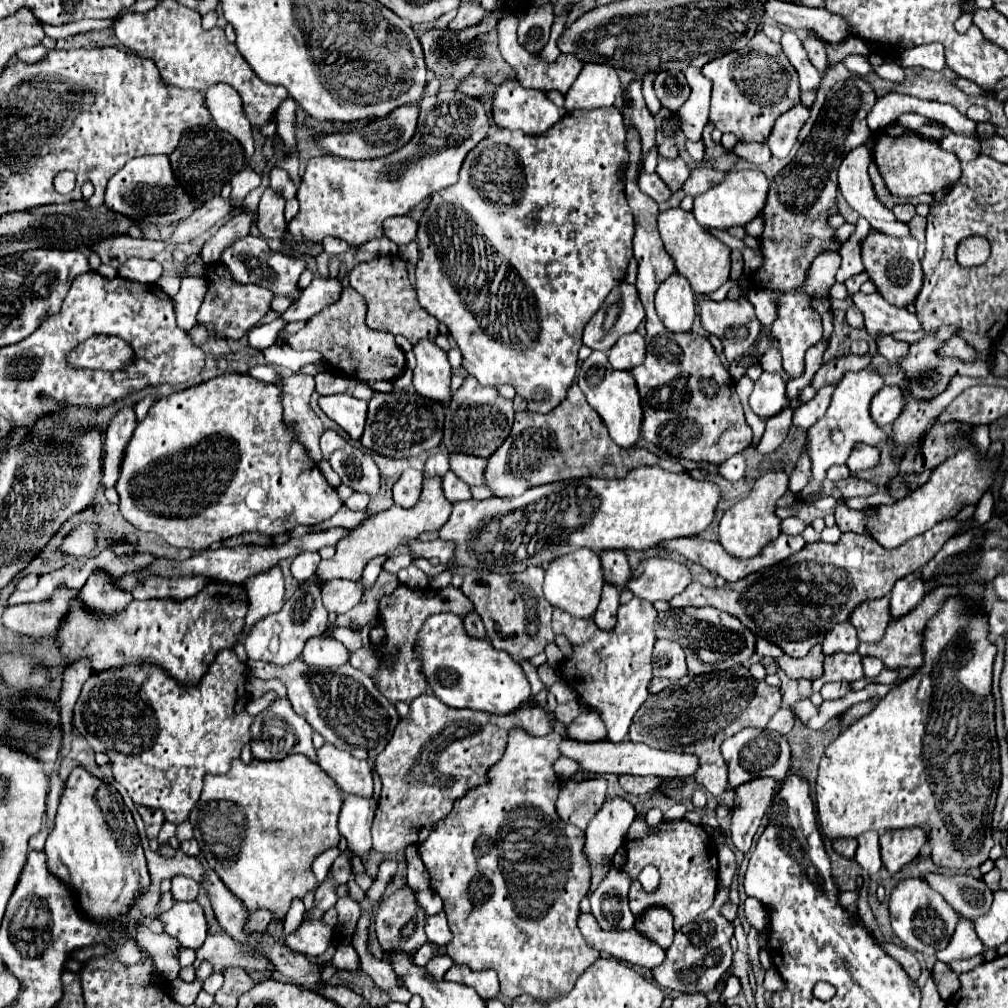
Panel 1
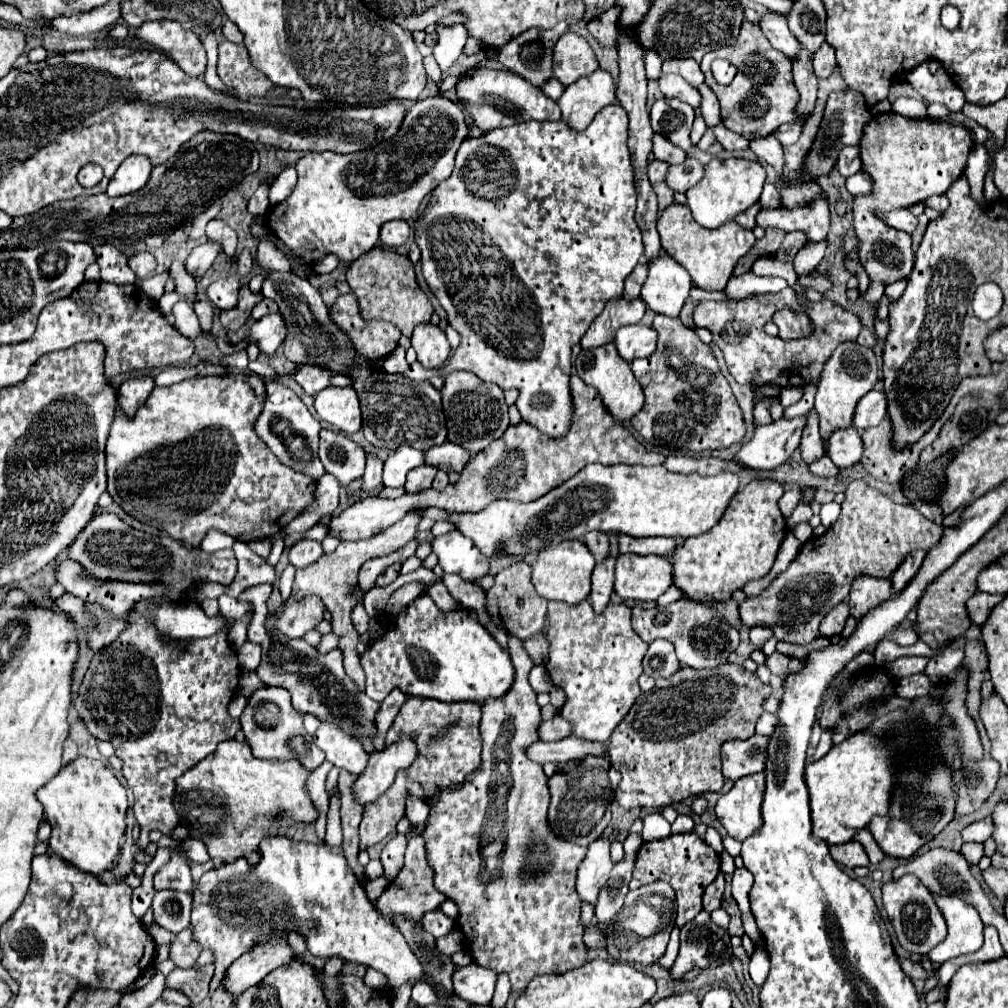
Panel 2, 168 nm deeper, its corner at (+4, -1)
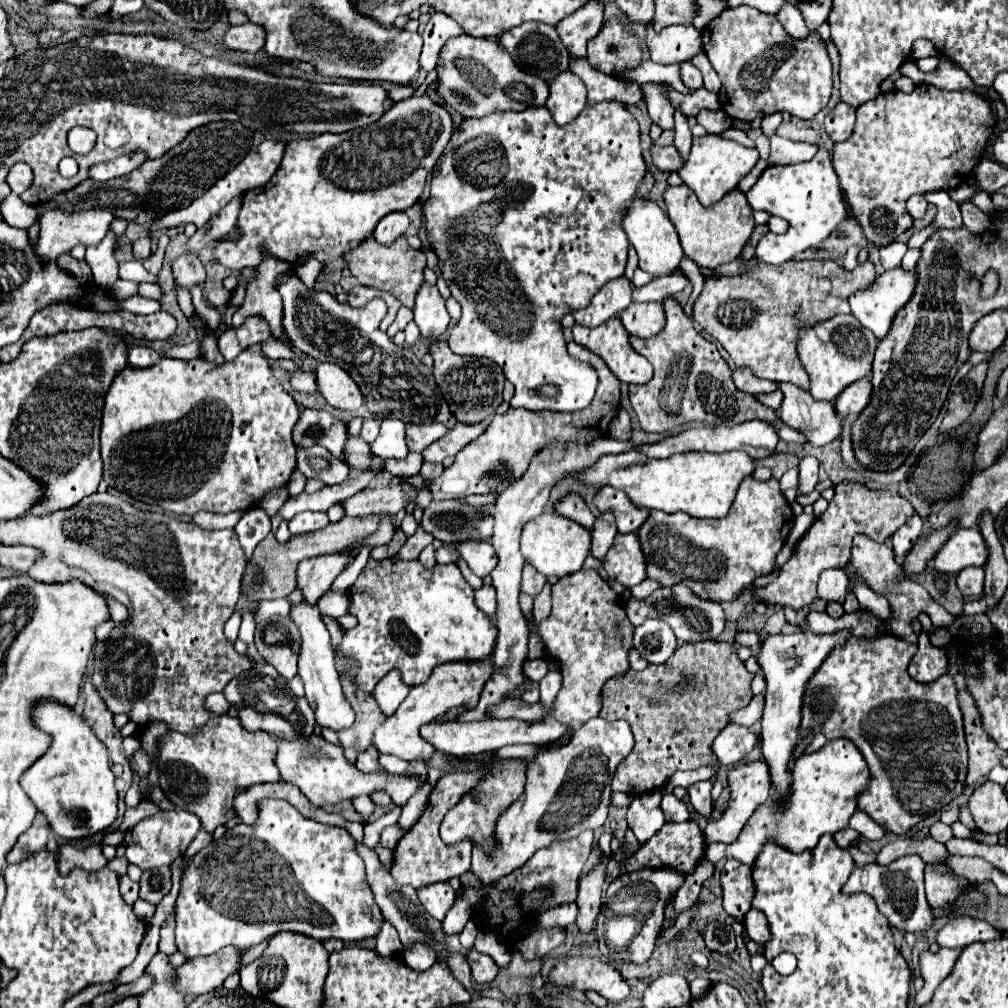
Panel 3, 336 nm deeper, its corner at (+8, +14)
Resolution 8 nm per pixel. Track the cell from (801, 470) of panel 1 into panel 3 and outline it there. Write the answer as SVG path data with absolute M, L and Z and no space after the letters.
M787 261L785 265L779 267L761 263L757 271L743 277L721 277L705 281L701 295L693 305L693 321L725 347L725 351L731 355L731 359L739 369L749 369L759 379L789 381L801 387L803 391L809 391L809 377L797 355L797 341L799 341L797 327L801 327L805 321L811 319L827 321L839 313L849 313L847 299L853 293L867 289L873 281L875 281L873 263L859 263L853 271L843 271L835 263Z

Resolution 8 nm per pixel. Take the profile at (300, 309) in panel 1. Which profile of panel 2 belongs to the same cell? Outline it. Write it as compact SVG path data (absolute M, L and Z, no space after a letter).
M277 312L263 316L249 328L247 344L257 344L261 354L271 356L275 354L275 350L281 346L283 340L285 340L285 322L283 316Z

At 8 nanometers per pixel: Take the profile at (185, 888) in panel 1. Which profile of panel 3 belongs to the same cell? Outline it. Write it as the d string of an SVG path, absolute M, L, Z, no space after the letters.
M175 809L175 811L167 811L167 813L159 811L155 817L141 821L137 827L133 827L127 833L127 837L123 841L127 847L125 857L129 859L129 863L137 865L141 871L157 869L163 865L169 867L177 857L181 857L185 853L185 849L195 839L199 829L201 829L201 823L197 821L197 817L193 813L185 813L183 809Z

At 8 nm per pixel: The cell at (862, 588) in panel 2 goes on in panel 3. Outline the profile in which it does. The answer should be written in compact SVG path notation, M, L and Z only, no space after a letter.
M855 537L853 539L853 549L851 549L851 559L845 567L845 573L849 577L849 581L857 579L861 583L865 583L867 587L871 587L875 593L881 593L888 599L891 608L892 616L889 621L884 621L885 625L893 633L897 633L897 637L909 641L909 643L915 643L917 641L917 635L913 633L911 629L911 619L915 619L919 613L927 613L933 621L935 627L947 627L955 621L953 615L949 615L941 605L937 605L933 601L933 597L915 581L901 581L901 567L895 563L895 557L893 557L893 549L891 545L873 545L873 541L869 541L869 537Z

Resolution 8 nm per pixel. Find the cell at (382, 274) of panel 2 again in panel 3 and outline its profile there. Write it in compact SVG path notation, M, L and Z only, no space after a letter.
M369 235L367 239L363 239L355 249L347 251L345 255L345 263L349 265L351 275L365 287L375 287L381 291L391 293L393 297L397 297L401 301L401 305L413 309L415 303L415 295L421 289L421 285L425 283L423 279L423 269L425 269L425 255L423 251L415 251L409 247L409 243L405 241L405 237L399 237L395 243L391 245L381 245L377 243L377 239L373 235Z

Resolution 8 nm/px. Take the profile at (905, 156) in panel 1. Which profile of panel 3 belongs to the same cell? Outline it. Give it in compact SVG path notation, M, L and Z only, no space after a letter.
M925 83L917 85L909 95L889 91L857 107L857 121L851 139L835 143L833 147L833 167L853 217L863 229L863 237L875 247L887 247L907 229L911 229L913 219L905 209L905 201L913 193L959 187L977 165L993 127L995 121L989 117L989 109L985 109L985 101L981 101L981 97L973 97L973 93L945 93Z

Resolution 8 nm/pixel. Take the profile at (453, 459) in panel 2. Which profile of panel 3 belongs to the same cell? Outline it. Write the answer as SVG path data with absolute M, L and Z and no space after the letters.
M441 423L429 425L407 425L407 445L411 451L421 451L429 447L433 441L441 439L449 429Z

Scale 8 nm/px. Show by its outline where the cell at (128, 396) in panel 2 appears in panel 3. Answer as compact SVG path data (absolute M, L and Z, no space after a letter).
M137 345L137 347L133 347L133 349L129 351L129 367L133 367L133 369L149 369L149 367L153 367L159 359L161 359L161 355L159 355L157 351L149 349L149 347Z

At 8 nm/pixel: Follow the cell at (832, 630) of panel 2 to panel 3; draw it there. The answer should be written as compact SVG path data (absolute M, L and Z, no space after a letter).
M827 569L819 577L819 599L827 603L843 603L845 595L849 591L849 579L845 577L843 569Z

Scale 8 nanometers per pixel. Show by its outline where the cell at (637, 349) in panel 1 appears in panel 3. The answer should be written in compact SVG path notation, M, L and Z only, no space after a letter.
M633 303L619 317L625 331L641 339L657 335L665 325L665 313L661 309L661 303Z

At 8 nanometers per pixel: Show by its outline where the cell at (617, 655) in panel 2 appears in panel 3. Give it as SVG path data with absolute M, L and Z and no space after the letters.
M583 569L561 577L551 587L551 597L551 615L539 625L547 653L559 665L563 675L563 687L553 703L551 715L569 725L581 725L599 715L603 705L603 685L629 671L629 651L633 649L635 627L627 619L619 593L611 589L595 569Z

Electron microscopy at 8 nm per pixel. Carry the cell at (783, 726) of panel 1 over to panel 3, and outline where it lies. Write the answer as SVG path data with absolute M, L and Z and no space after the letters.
M755 695L751 699L751 705L747 705L745 709L733 713L731 721L733 723L739 723L739 725L745 725L745 727L751 727L753 723L757 723L761 719L761 709L763 709L763 695Z

